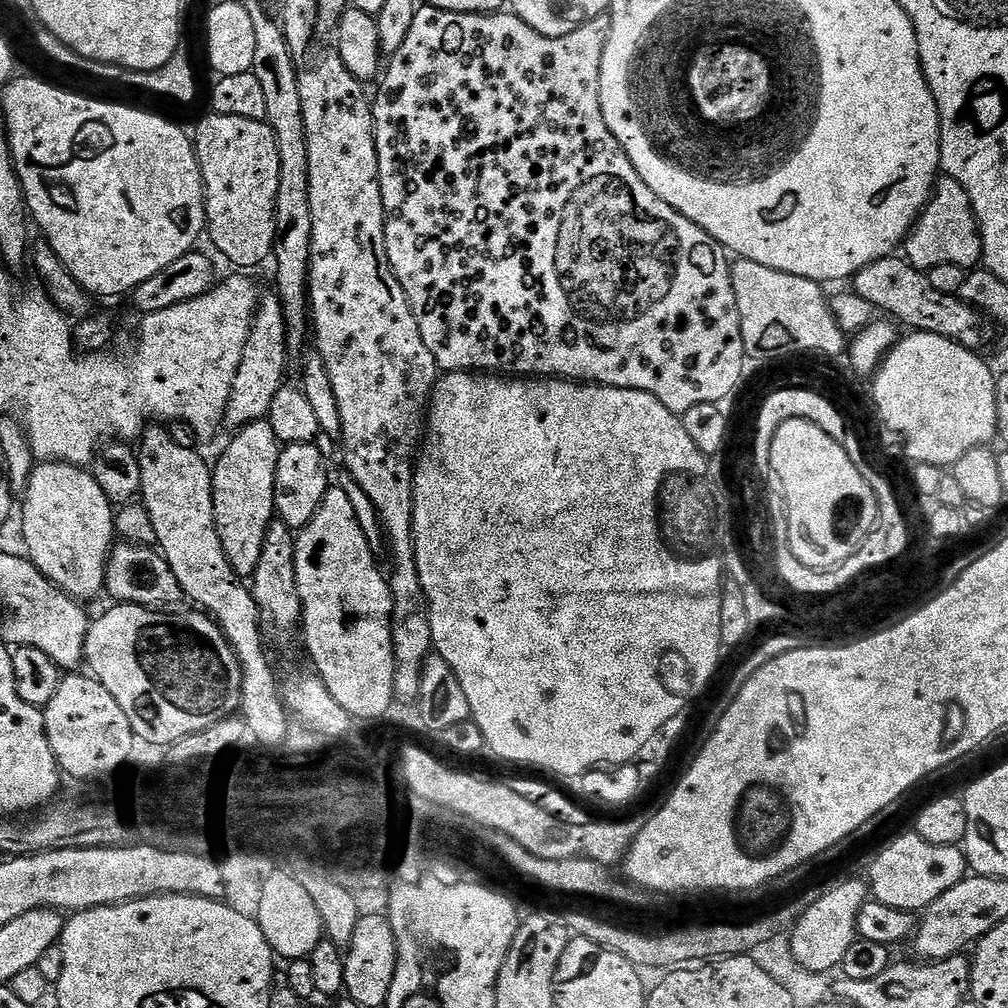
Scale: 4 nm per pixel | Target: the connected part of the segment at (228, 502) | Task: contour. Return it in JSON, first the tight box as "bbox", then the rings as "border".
{"bbox":[212,419,281,578],"border":[[[267,419],[255,420],[235,433],[236,436],[224,448],[220,461],[212,468],[212,493],[214,494],[214,518],[218,538],[222,542],[222,550],[230,562],[236,575],[251,578],[258,566],[258,558],[262,558],[262,538],[266,538],[266,530],[274,518],[276,503],[276,471],[280,457],[281,442],[270,430]]]}

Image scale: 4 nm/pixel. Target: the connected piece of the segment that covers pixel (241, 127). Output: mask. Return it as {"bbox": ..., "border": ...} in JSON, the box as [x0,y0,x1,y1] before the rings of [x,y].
{"bbox":[194,112,278,270],"border":[[[212,112],[207,114],[196,124],[196,132],[194,131],[194,147],[196,157],[198,158],[198,166],[202,174],[202,182],[204,183],[204,218],[206,221],[207,239],[212,239],[212,244],[233,264],[236,270],[252,270],[248,268],[256,268],[265,259],[271,257],[272,247],[276,241],[276,199],[278,198],[278,142],[274,130],[263,120],[251,120],[250,118],[230,118],[230,114],[218,114]]]}

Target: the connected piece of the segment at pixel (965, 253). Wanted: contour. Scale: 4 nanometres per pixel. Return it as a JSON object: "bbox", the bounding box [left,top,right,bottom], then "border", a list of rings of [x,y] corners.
{"bbox":[902,175,983,273],"border":[[[945,175],[937,179],[928,205],[912,225],[912,231],[902,245],[902,252],[908,263],[919,272],[926,273],[934,270],[934,266],[962,266],[972,270],[983,261],[980,224],[972,209],[970,194],[962,190],[962,182]]]}

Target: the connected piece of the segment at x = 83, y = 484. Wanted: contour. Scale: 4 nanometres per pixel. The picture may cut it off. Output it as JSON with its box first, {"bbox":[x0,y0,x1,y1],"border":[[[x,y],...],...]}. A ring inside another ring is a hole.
{"bbox":[22,462,116,602],"border":[[[40,462],[32,469],[32,477],[28,483],[26,494],[22,498],[24,504],[24,544],[26,555],[51,584],[57,584],[69,596],[75,596],[81,602],[89,602],[99,592],[105,591],[104,579],[108,554],[114,547],[116,521],[114,505],[106,498],[102,486],[92,477],[91,471],[74,464],[57,464]]]}

